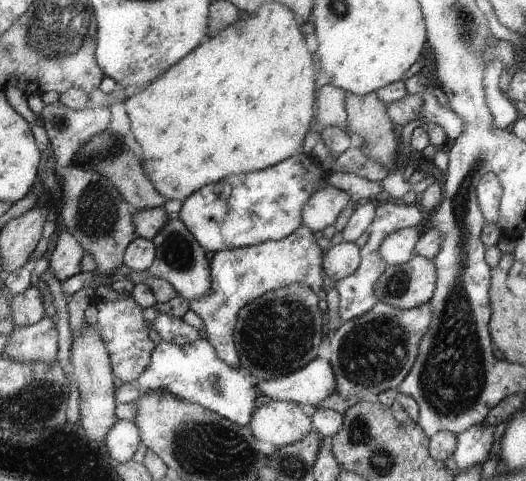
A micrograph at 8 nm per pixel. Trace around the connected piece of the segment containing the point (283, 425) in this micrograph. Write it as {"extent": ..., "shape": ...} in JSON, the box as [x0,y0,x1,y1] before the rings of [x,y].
{"extent":[249,400,313,448],"shape":[[[271,400],[253,412],[249,428],[257,440],[265,440],[275,448],[285,448],[311,434],[313,422],[309,412],[299,404]]]}

